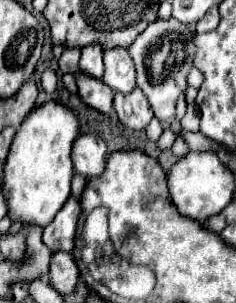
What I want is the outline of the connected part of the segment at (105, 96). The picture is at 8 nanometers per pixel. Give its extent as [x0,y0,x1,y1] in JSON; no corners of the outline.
[76,73,114,115]

